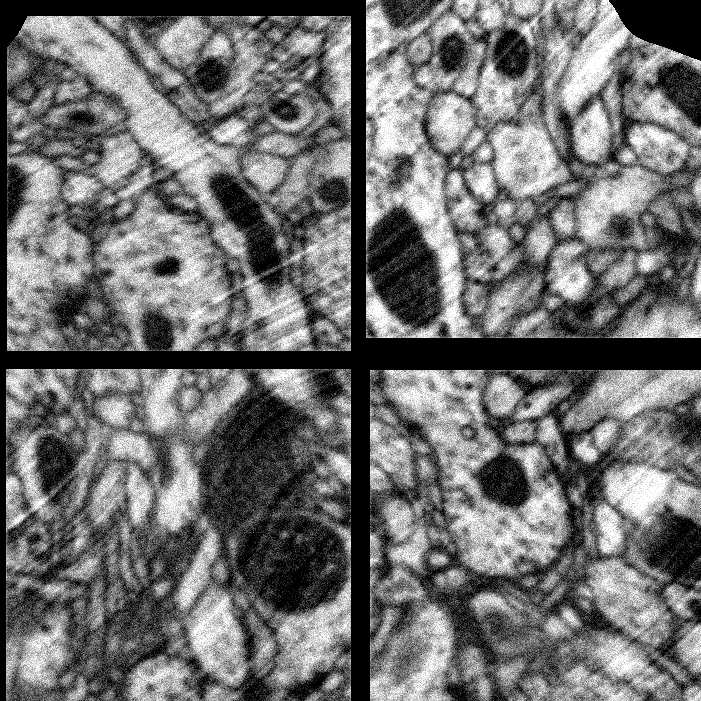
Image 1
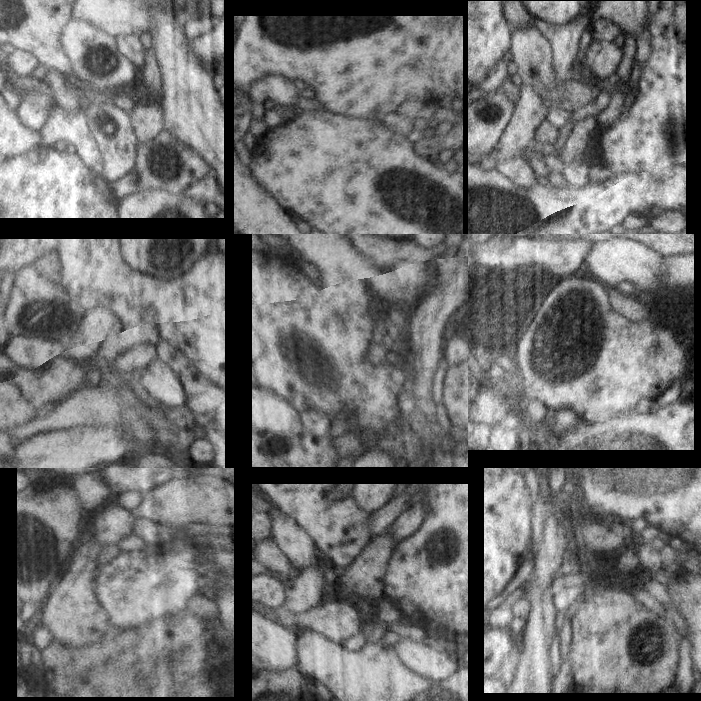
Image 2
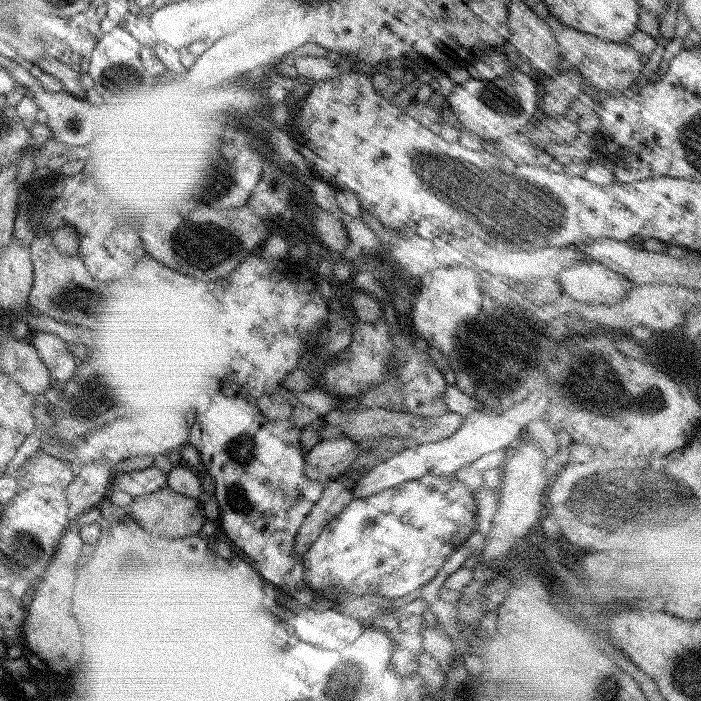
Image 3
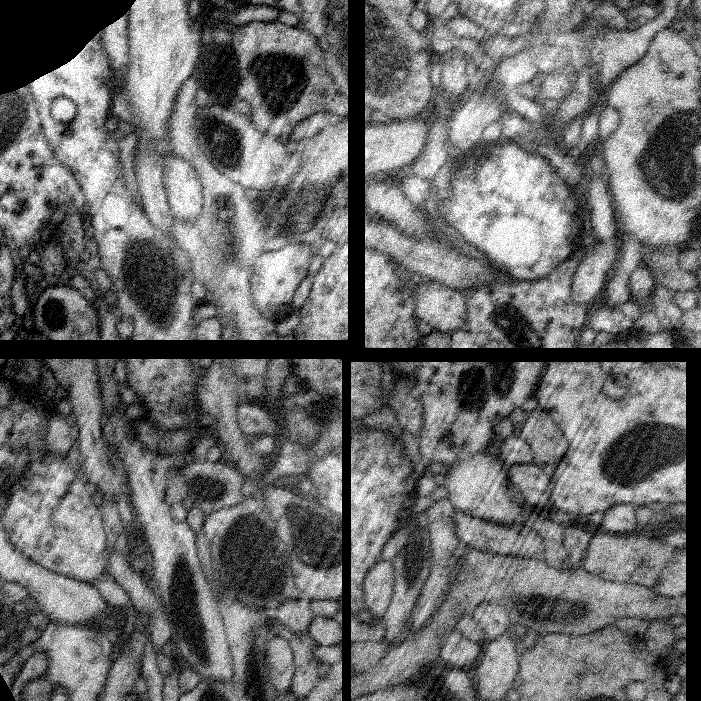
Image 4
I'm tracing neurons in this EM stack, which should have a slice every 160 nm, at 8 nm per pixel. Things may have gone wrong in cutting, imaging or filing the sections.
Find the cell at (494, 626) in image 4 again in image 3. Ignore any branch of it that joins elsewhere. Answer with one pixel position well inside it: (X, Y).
(55, 352)

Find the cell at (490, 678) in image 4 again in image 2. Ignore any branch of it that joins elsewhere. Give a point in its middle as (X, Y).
(44, 378)

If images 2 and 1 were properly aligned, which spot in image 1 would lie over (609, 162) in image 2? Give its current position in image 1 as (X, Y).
(72, 575)

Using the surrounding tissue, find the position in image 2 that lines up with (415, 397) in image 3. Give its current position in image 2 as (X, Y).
(452, 392)

